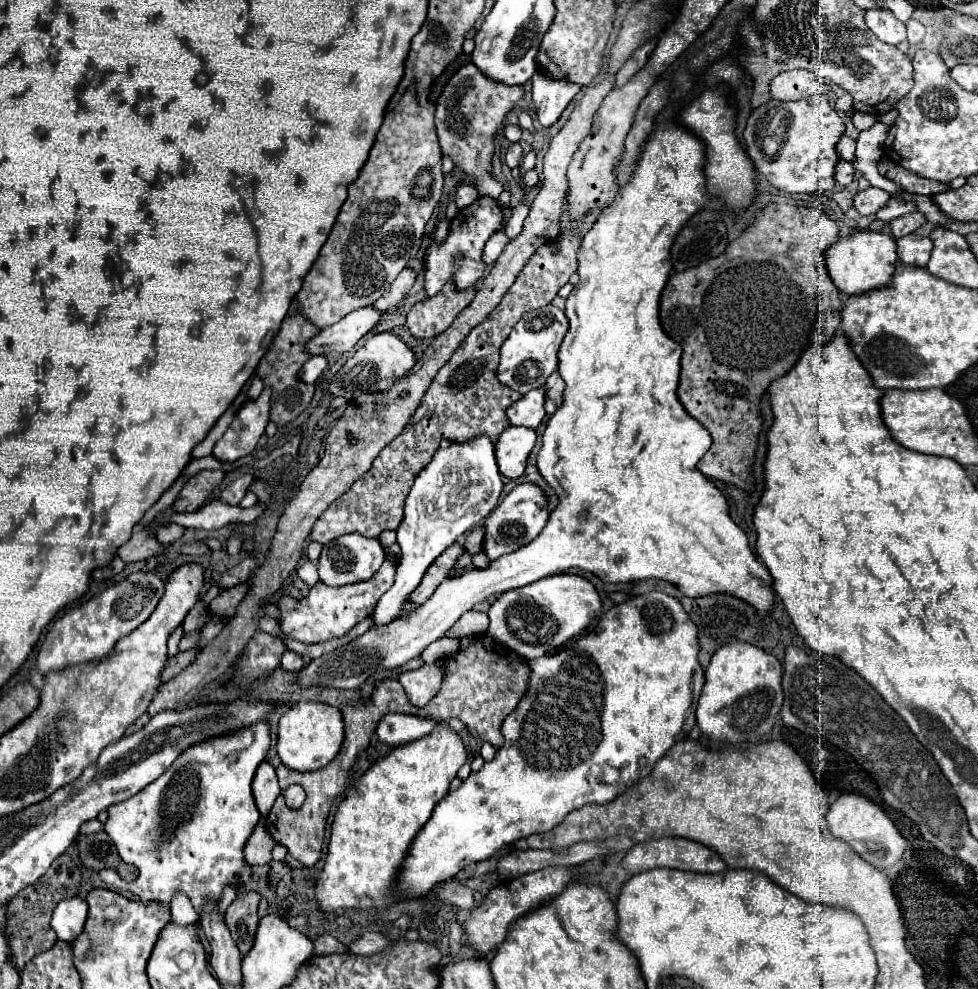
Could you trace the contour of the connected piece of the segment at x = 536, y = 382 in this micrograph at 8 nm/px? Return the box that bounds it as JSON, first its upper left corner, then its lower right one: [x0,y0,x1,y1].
[497,304,569,394]

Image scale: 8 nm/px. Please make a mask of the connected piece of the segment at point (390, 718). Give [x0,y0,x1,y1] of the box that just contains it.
[377,714,438,746]

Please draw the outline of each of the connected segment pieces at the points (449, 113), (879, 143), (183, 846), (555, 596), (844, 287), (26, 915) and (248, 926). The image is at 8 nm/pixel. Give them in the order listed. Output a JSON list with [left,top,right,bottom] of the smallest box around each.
[[435,64,523,198],[851,120,903,196],[99,722,269,912],[487,574,601,660],[825,230,897,296],[7,856,81,970],[225,892,261,956]]

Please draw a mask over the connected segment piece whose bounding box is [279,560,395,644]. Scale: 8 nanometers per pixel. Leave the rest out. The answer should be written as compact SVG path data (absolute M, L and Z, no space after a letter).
M385 560L383 566L377 570L377 574L367 582L359 582L359 584L351 584L351 586L339 586L339 588L331 588L331 586L319 582L309 592L309 596L303 600L281 598L281 602L279 602L281 630L289 638L305 642L305 644L319 644L319 642L327 642L333 638L341 638L357 622L361 622L363 618L367 618L371 614L371 610L375 608L375 602L379 602L381 594L391 588L393 576L395 576L395 562Z

